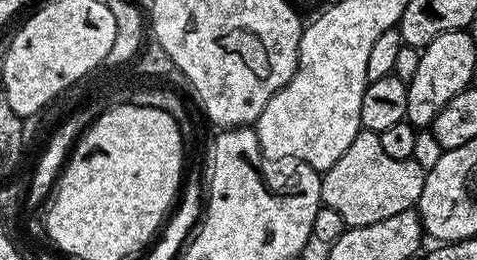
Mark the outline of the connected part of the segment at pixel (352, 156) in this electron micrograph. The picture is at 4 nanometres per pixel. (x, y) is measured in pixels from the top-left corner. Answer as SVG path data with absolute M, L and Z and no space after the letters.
M361 129L356 140L348 144L344 156L340 156L340 160L336 160L336 164L332 164L332 168L322 174L322 205L335 210L347 227L377 224L379 220L388 220L388 216L396 216L396 212L415 209L424 192L425 179L426 170L418 160L395 160L394 157L387 156L380 145L378 135L373 134L371 130Z

